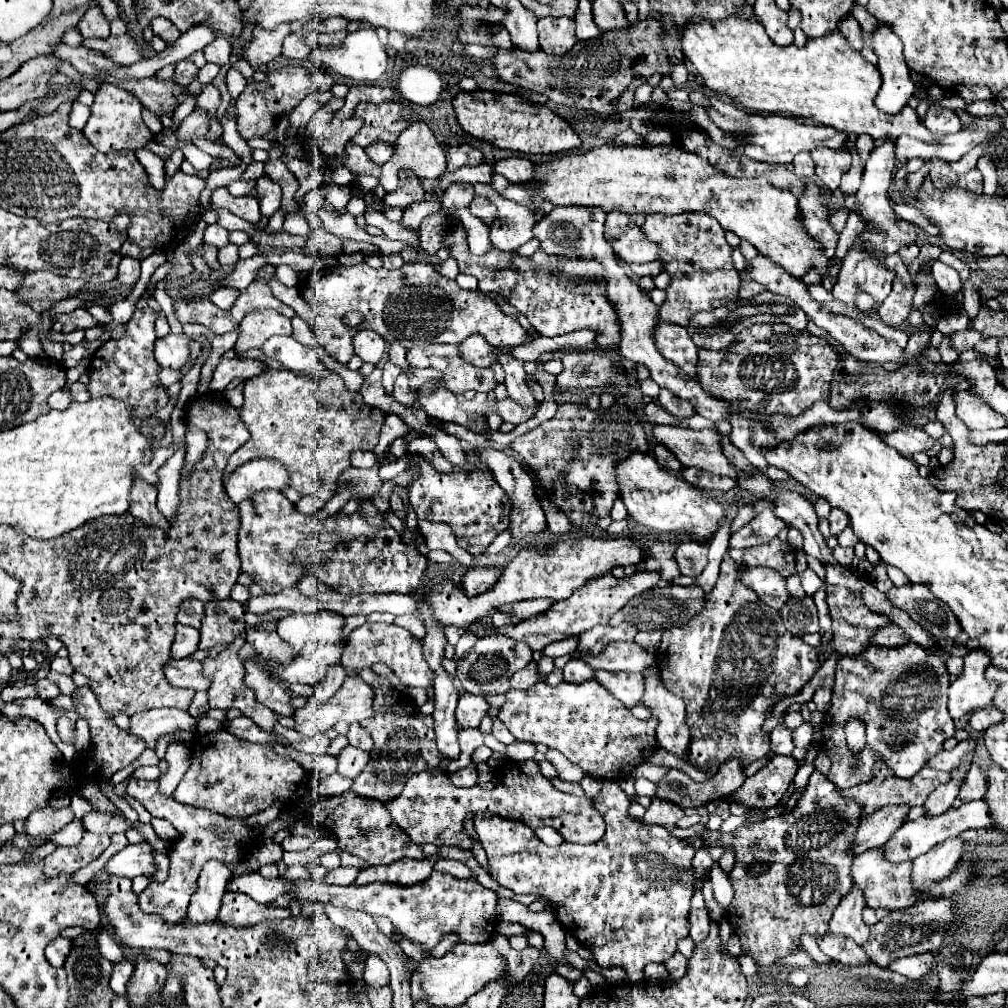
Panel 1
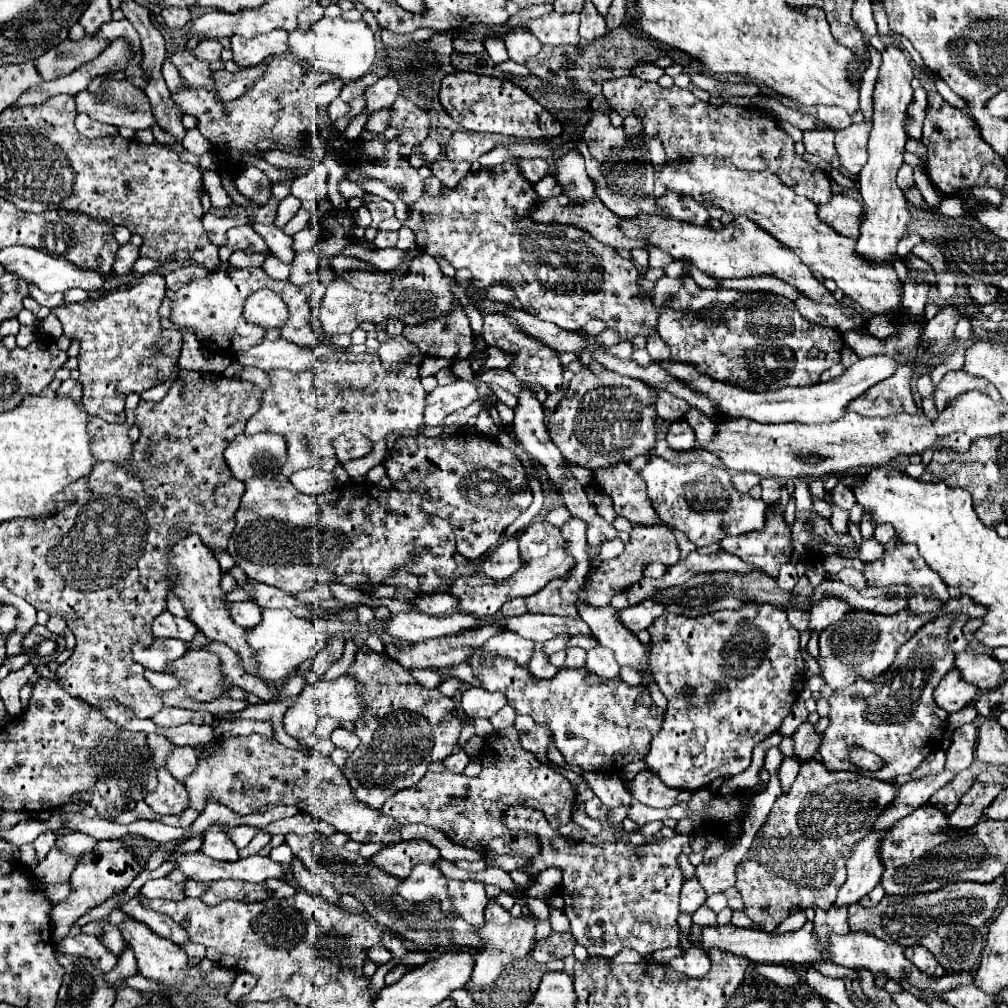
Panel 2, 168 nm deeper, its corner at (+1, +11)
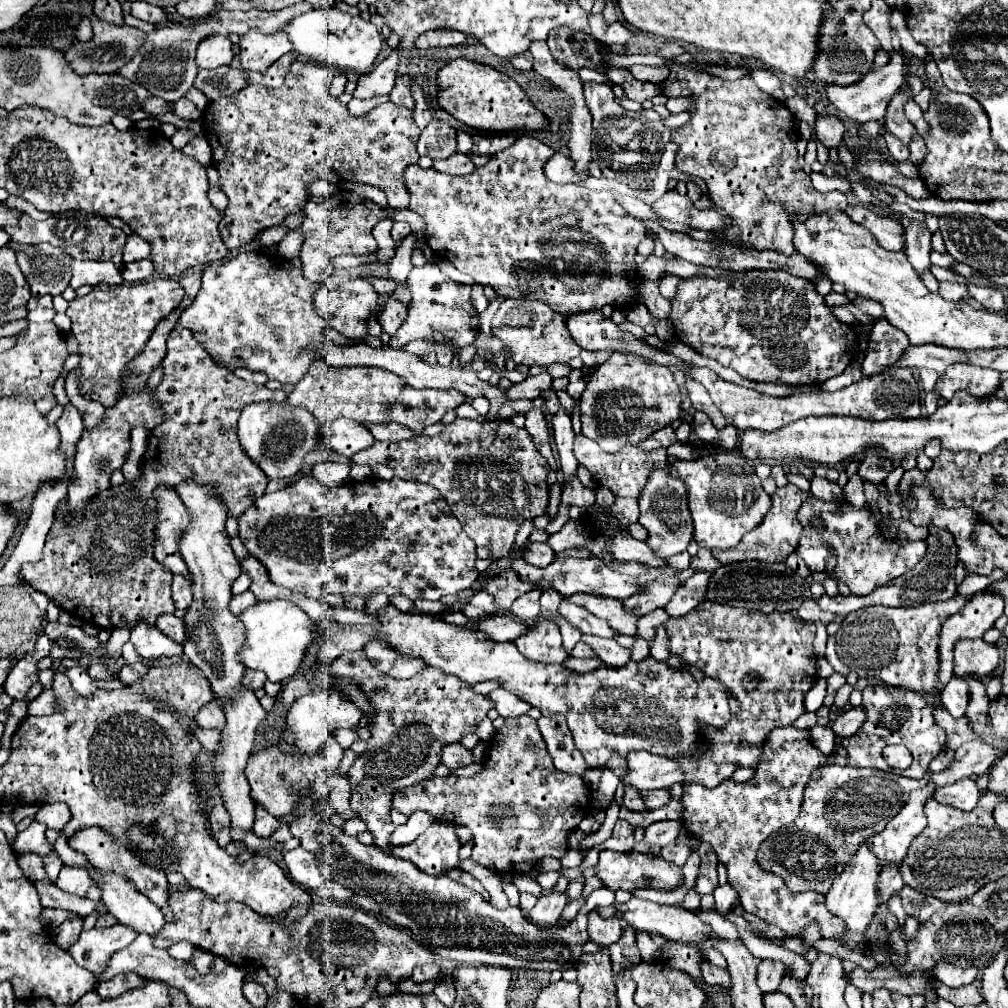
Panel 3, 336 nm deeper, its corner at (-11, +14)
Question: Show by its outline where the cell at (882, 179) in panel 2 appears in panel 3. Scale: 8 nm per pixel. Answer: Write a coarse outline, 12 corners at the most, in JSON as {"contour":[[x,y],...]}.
{"contour":[[898,91],[886,111],[884,129],[908,145],[916,127],[904,105],[912,97]]}

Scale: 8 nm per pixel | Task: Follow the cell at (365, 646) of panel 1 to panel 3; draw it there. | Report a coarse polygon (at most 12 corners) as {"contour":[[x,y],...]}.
{"contour":[[384,593],[366,601],[366,609],[372,613],[384,609],[390,603]]}

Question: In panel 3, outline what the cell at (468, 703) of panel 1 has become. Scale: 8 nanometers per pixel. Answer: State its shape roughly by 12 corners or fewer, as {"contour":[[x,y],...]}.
{"contour":[[506,689],[488,697],[504,719],[518,717],[530,709]]}

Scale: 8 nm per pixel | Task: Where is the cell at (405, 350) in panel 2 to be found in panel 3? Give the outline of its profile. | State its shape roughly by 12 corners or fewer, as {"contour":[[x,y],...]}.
{"contour":[[390,295],[378,315],[382,329],[392,335],[404,323],[406,307]]}

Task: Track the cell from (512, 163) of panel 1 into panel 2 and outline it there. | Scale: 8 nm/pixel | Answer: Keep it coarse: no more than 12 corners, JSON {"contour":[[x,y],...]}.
{"contour":[[542,158],[520,160],[524,178],[536,184],[548,174],[548,164]]}

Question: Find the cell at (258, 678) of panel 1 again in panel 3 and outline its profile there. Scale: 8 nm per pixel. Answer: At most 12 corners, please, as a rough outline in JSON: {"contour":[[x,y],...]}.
{"contour":[[160,487],[154,557],[190,581],[180,537],[190,513],[176,491]]}

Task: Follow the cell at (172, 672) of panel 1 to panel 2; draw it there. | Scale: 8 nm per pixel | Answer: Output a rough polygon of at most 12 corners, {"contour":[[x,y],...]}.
{"contour":[[182,640],[132,644],[134,660],[154,672],[186,654]]}

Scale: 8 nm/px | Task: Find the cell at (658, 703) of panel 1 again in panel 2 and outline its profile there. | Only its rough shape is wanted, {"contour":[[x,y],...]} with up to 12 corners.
{"contour":[[578,602],[580,618],[620,666],[650,668],[650,648],[612,606]]}

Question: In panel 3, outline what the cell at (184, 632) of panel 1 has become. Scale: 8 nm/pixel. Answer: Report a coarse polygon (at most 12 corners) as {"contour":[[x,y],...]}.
{"contour":[[176,615],[156,621],[164,635],[182,643],[186,639],[184,621]]}

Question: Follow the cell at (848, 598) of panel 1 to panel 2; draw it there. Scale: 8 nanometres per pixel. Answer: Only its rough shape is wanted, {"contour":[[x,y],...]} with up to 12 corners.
{"contour":[[840,600],[814,604],[808,630],[822,632],[850,612]]}

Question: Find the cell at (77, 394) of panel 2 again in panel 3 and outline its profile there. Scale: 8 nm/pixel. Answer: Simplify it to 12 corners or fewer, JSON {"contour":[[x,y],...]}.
{"contour":[[72,403],[58,419],[62,451],[68,457],[66,479],[72,477],[76,441],[84,431],[80,411]]}

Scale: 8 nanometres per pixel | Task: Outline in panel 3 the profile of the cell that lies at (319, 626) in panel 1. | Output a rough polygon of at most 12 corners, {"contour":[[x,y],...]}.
{"contour":[[290,601],[238,617],[240,661],[274,683],[290,679],[316,639],[316,621]]}

